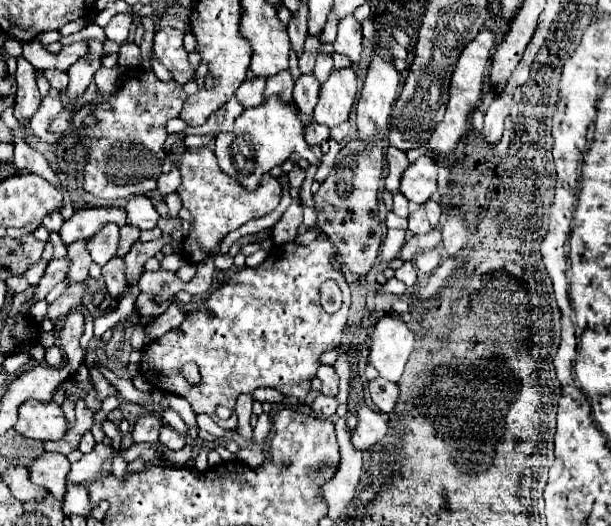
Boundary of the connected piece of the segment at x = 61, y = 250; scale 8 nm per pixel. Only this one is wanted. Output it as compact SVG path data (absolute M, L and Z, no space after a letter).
M50 232L48 240L53 242L54 252L53 252L53 259L59 259L67 254L67 247L63 244L60 235L56 232Z

